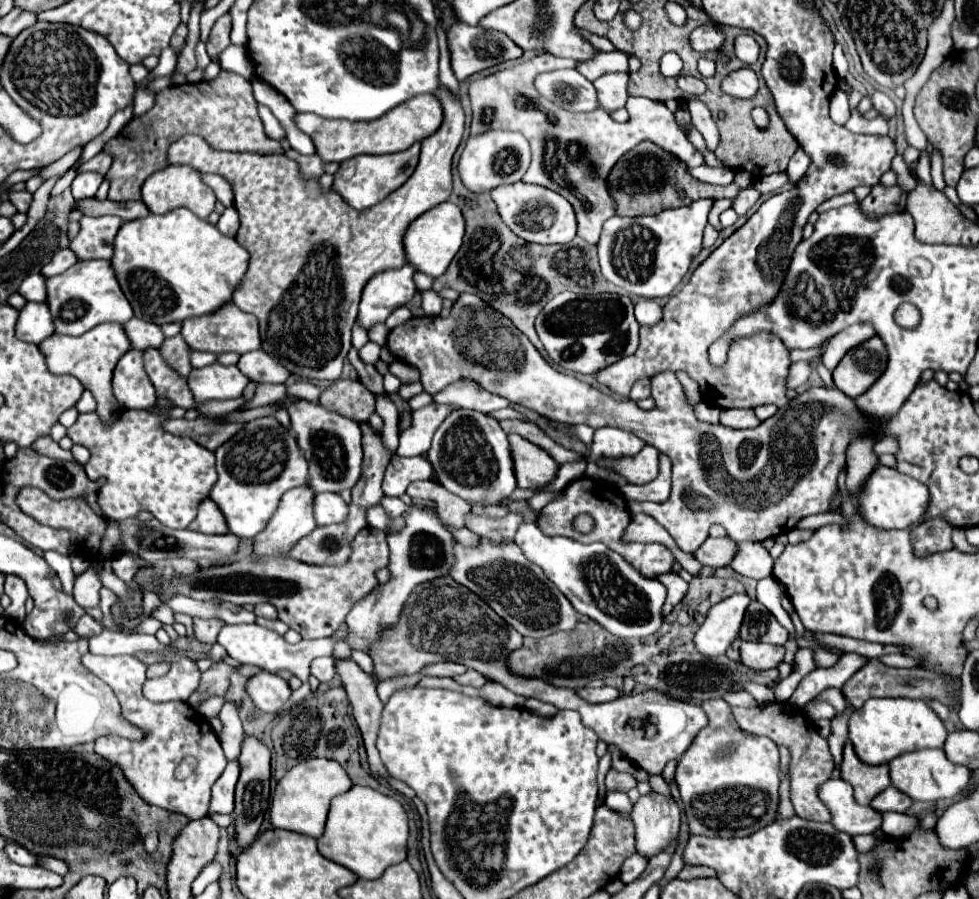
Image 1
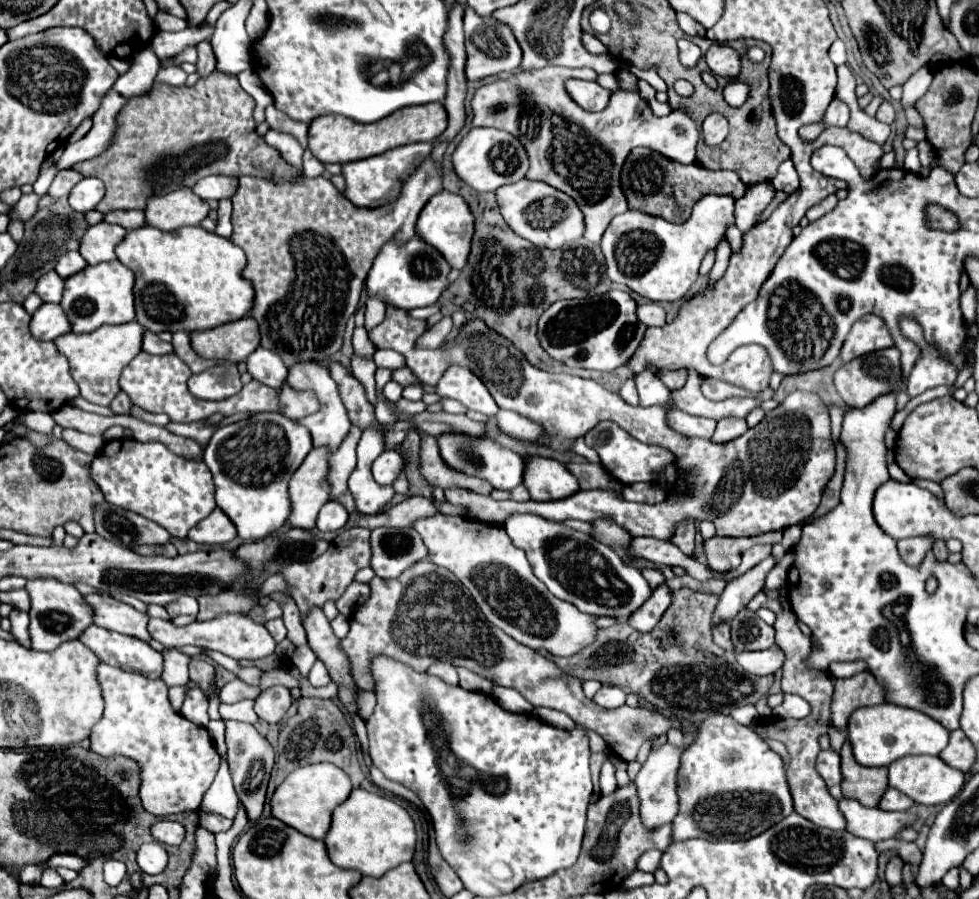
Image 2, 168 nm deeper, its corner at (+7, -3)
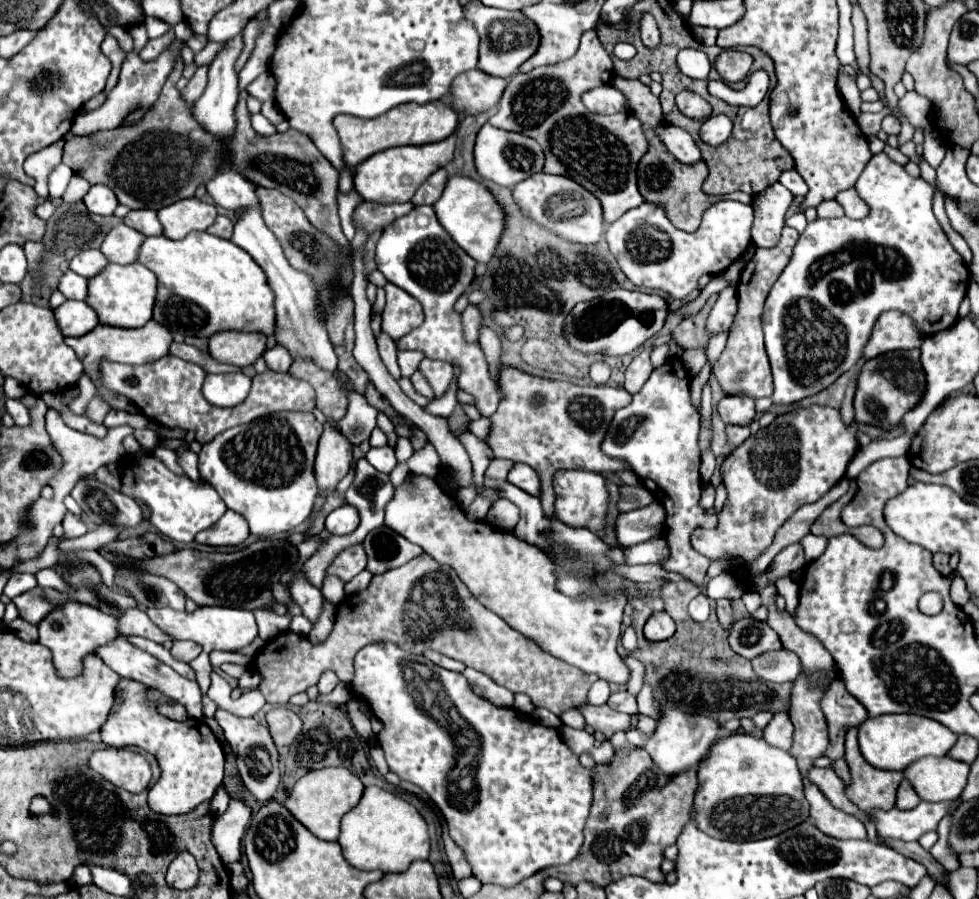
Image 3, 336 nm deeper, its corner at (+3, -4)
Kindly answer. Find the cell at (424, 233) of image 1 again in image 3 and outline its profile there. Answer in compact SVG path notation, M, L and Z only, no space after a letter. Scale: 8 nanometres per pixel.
M451 176L441 198L433 204L433 210L437 214L439 224L447 230L447 234L453 238L453 242L465 250L475 262L485 264L493 258L493 248L497 246L497 236L501 236L503 228L503 210L493 200L489 190L465 176Z

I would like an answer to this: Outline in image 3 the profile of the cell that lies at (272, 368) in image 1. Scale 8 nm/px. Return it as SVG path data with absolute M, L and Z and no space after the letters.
M273 346L271 350L267 350L265 354L263 354L263 358L265 358L265 362L267 362L267 368L269 370L273 370L273 372L287 372L289 370L289 366L291 366L291 356L289 356L289 352L287 352L287 348L283 348L283 346Z

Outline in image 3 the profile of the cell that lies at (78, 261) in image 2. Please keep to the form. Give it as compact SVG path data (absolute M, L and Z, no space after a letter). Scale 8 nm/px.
M99 250L79 252L79 254L71 260L71 264L69 264L69 268L71 268L73 272L77 272L77 274L81 274L81 276L85 276L85 278L91 278L91 276L99 274L105 266L107 266L107 260L105 260L105 256L101 256Z

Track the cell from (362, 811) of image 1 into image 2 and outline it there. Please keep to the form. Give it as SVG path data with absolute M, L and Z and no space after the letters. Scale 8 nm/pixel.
M353 789L349 799L335 809L331 829L325 837L329 857L335 865L355 869L371 877L381 877L397 865L411 861L415 841L417 833L411 815L395 801L365 789Z

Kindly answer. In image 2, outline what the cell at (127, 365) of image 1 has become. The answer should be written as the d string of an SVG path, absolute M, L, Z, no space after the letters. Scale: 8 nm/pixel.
M123 391L117 395L117 399L109 405L109 409L115 413L115 415L127 415L129 413L129 409L131 409L131 401L129 401L129 397L125 397L123 395Z

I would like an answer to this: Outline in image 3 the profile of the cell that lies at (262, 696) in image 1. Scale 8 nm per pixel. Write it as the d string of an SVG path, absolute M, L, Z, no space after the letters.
M277 706L267 712L267 726L277 746L287 746L295 740L301 730L301 720L295 716L291 708Z

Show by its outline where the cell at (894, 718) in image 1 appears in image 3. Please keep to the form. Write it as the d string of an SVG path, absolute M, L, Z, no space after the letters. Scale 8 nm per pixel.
M881 714L871 716L859 726L859 748L863 758L881 770L905 770L911 762L923 756L945 756L957 736L937 720L915 714Z

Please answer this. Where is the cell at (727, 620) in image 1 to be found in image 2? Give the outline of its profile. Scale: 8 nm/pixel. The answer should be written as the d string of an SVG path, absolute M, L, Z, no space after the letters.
M769 555L759 565L755 565L751 571L747 571L745 575L737 577L731 583L727 583L725 591L719 597L717 609L713 613L713 623L731 621L763 589L765 577L775 565L777 565L777 559Z

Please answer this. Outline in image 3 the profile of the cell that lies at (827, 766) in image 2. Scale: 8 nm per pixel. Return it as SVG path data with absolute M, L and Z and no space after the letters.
M829 766L829 768L811 768L811 770L809 770L809 780L821 788L821 792L827 796L827 800L829 800L835 808L839 808L839 810L843 810L843 812L847 812L847 814L853 814L853 816L857 816L857 814L861 812L861 810L845 796L845 784L843 784L843 780L835 774L835 770L833 770L831 766Z

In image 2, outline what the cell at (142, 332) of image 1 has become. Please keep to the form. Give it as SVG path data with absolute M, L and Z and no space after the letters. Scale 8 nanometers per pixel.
M147 331L145 337L143 337L143 349L145 349L147 353L157 353L157 355L173 353L173 345L161 341L161 339L159 339L155 333L151 333L151 331Z

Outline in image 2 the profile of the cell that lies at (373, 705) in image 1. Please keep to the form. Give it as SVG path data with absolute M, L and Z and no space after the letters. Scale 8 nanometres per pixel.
M313 607L313 611L305 617L303 623L305 631L307 631L307 639L309 639L309 647L313 649L313 653L317 653L317 657L325 663L325 667L329 669L333 681L339 685L339 697L341 703L357 713L357 703L355 703L355 683L349 675L349 659L347 655L341 651L339 647L339 639L335 637L329 619L325 617L321 607Z

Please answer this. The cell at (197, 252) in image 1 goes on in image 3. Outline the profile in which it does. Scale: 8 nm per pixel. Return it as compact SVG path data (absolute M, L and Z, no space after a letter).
M191 232L183 240L149 236L137 260L157 276L153 320L175 334L209 338L221 330L259 330L273 334L273 292L263 270L239 246L207 232Z

